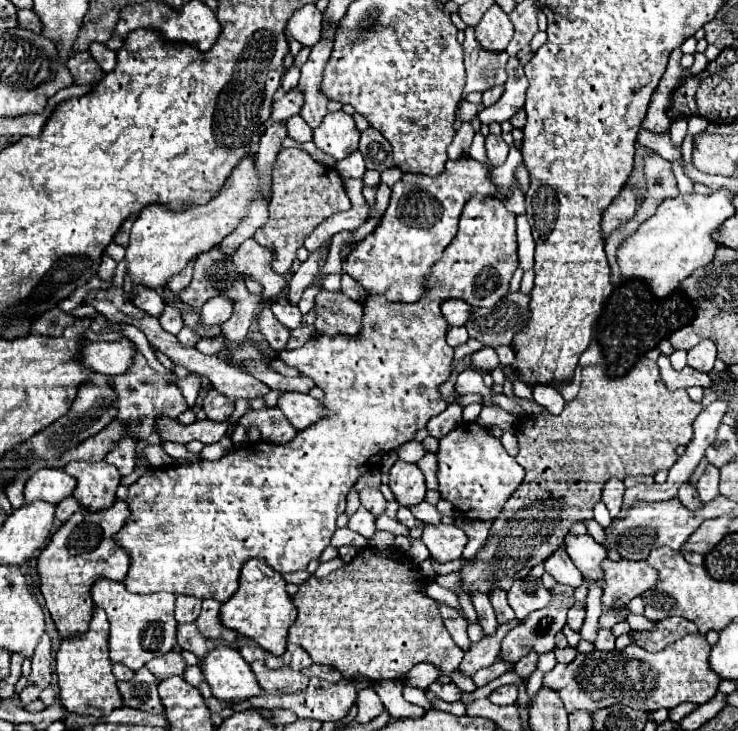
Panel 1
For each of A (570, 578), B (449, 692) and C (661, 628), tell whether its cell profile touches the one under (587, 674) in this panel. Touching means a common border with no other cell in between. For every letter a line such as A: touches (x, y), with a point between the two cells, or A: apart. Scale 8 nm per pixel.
A: apart
B: apart
C: touches (665, 647)

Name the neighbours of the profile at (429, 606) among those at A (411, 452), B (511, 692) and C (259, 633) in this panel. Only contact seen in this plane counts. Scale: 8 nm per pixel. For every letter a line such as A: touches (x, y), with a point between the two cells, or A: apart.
A: apart
B: apart
C: touches (294, 620)

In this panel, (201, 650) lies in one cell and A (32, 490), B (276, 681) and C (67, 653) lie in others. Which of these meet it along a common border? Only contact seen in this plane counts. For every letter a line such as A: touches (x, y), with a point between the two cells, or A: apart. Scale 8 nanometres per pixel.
A: apart
B: apart
C: apart

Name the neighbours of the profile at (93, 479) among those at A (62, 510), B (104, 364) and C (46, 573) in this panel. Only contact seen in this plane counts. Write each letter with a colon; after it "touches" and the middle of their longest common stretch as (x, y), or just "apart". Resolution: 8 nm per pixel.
A: touches (77, 501)
B: apart
C: touches (98, 510)

